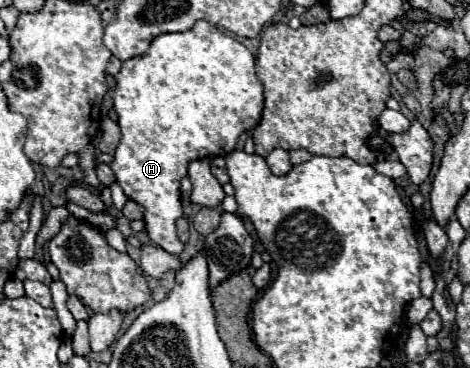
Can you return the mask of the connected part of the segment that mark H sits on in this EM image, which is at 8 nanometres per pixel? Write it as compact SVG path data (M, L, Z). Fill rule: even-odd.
M198 21L184 33L158 35L146 55L122 63L114 89L114 109L118 113L122 139L110 167L126 197L144 207L146 231L154 245L172 255L184 251L184 243L176 235L176 219L182 217L180 179L186 175L188 163L232 153L238 137L260 121L262 103L262 83L254 71L254 55L240 41L224 35L206 21Z

